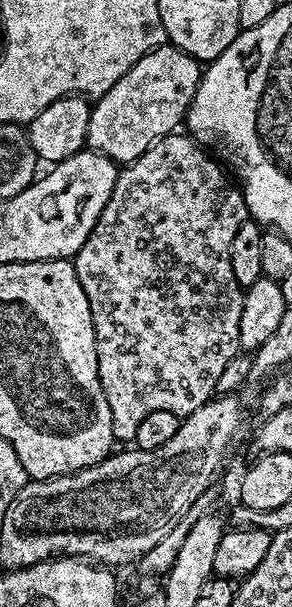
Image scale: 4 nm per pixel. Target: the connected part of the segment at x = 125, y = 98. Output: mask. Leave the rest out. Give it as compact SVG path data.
M170 44L151 50L144 58L137 60L137 64L133 64L133 68L129 68L129 72L125 72L125 76L121 76L121 80L117 80L117 84L113 84L113 88L109 88L109 92L105 92L92 105L87 129L87 146L113 159L116 164L136 162L157 139L172 133L178 127L175 125L178 122L180 125L186 119L187 109L191 107L200 77L200 62L183 50L178 50Z

